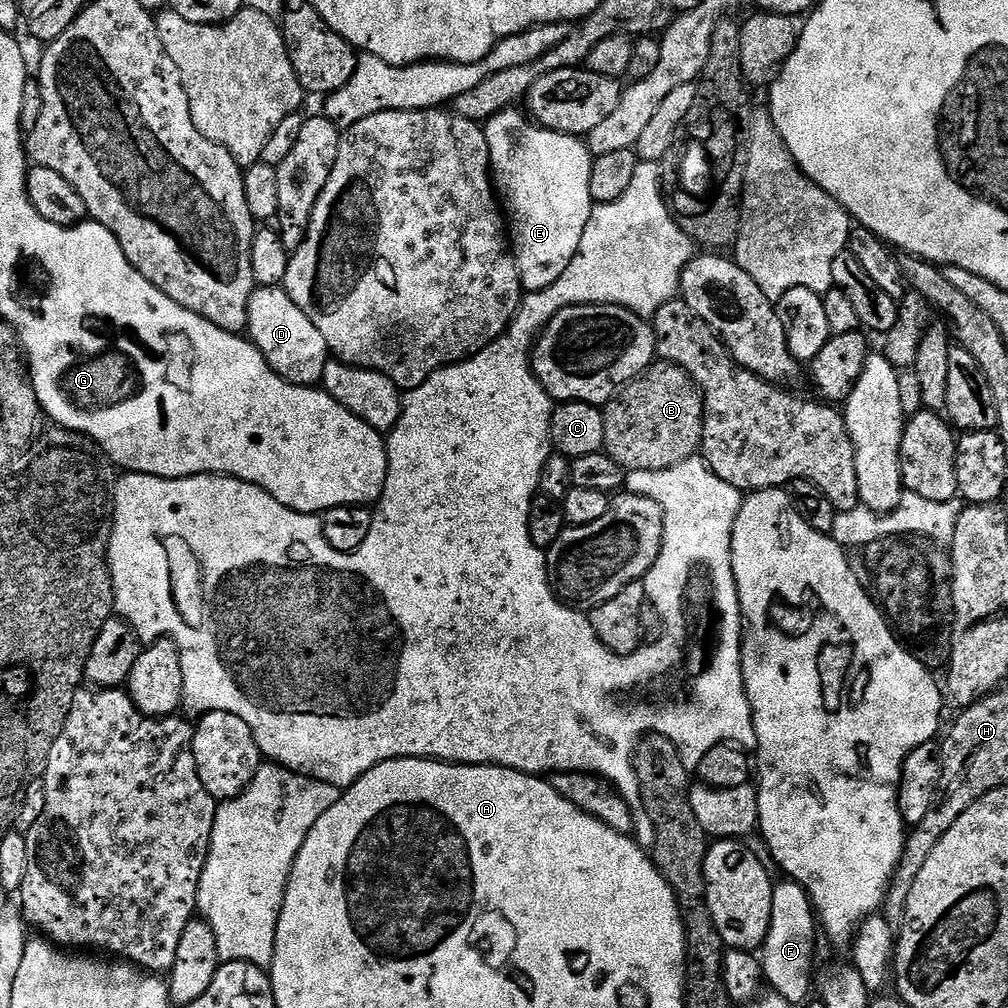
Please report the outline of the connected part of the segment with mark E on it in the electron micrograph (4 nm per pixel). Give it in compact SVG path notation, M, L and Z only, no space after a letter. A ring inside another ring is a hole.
M510 107L499 112L483 125L483 129L486 134L486 146L490 150L492 183L506 213L506 224L510 229L510 247L516 258L520 287L525 293L541 292L554 286L554 282L562 278L566 266L570 266L574 254L578 254L586 222L590 222L594 207L590 194L590 170L594 157L583 139L561 132L551 132L533 122L523 111L516 111L520 110Z

